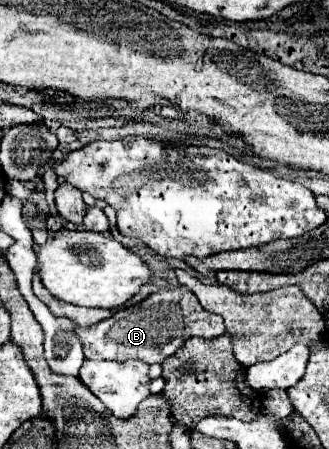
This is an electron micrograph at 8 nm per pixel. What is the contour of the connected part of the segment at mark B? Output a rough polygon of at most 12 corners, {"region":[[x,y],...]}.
{"region":[[186,287],[76,329],[86,359],[162,363],[226,333]]}

